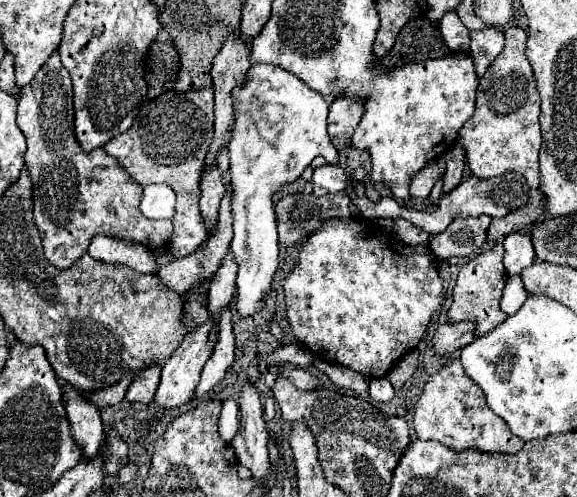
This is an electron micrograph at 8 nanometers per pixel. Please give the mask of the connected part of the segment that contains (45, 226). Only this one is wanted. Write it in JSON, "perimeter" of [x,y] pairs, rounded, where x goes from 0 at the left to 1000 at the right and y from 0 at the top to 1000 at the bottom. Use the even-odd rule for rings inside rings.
{"perimeter":[[[101,99],[87,111],[76,135],[62,147],[62,155],[38,175],[38,191],[31,199],[31,256],[38,260],[49,304],[45,332],[55,356],[59,384],[59,445],[73,473],[76,513],[80,521],[101,537],[125,537],[149,505],[163,473],[191,473],[205,481],[225,481],[246,489],[256,501],[291,501],[298,481],[298,445],[260,445],[243,425],[246,376],[222,352],[222,344],[187,308],[180,296],[163,300],[159,308],[146,308],[128,276],[128,219],[125,219],[125,159],[114,135],[104,127]]]}

